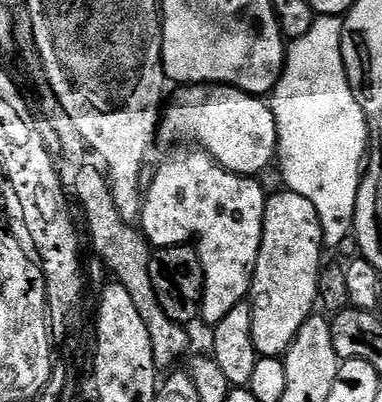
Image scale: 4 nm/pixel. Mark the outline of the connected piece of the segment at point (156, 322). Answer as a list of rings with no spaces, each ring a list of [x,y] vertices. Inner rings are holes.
[[[86,166],[81,170],[81,174],[78,175],[77,182],[73,187],[73,193],[79,199],[84,214],[87,215],[87,232],[91,235],[91,244],[95,247],[96,254],[103,259],[104,266],[115,275],[112,276],[114,283],[125,286],[126,292],[133,297],[133,302],[137,305],[137,314],[141,314],[142,320],[145,321],[145,327],[149,330],[149,338],[153,342],[153,358],[155,359],[156,369],[164,370],[163,368],[167,367],[167,369],[170,369],[175,366],[170,366],[170,364],[177,363],[179,359],[182,361],[188,355],[187,347],[191,344],[191,336],[187,333],[190,331],[184,325],[173,322],[173,318],[169,318],[169,314],[165,314],[165,310],[161,310],[161,302],[157,302],[157,290],[153,290],[153,278],[149,278],[152,249],[147,248],[146,242],[148,243],[148,241],[145,239],[144,233],[138,227],[126,224],[121,218],[121,214],[113,202],[111,185],[108,184],[102,167]]]

